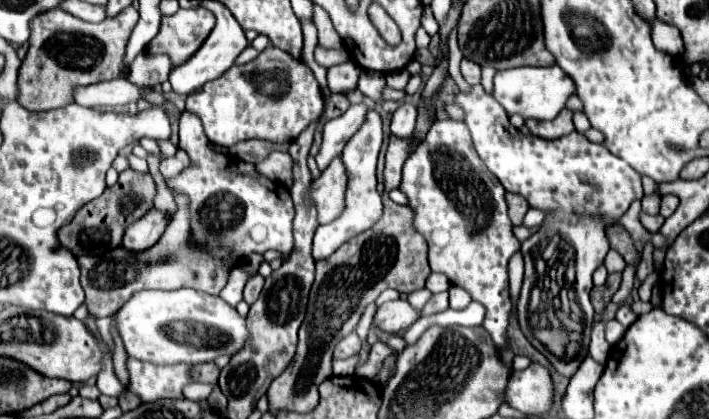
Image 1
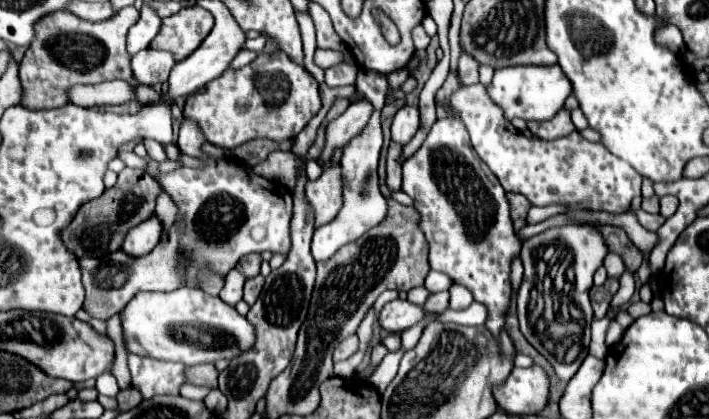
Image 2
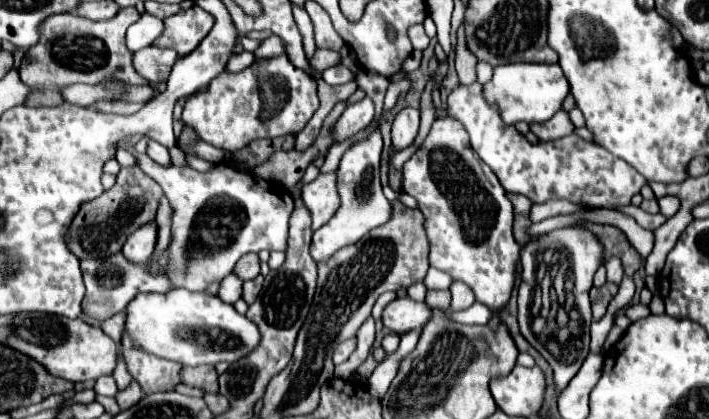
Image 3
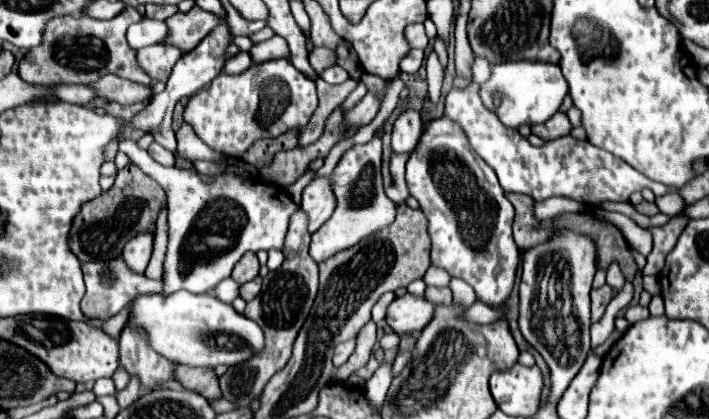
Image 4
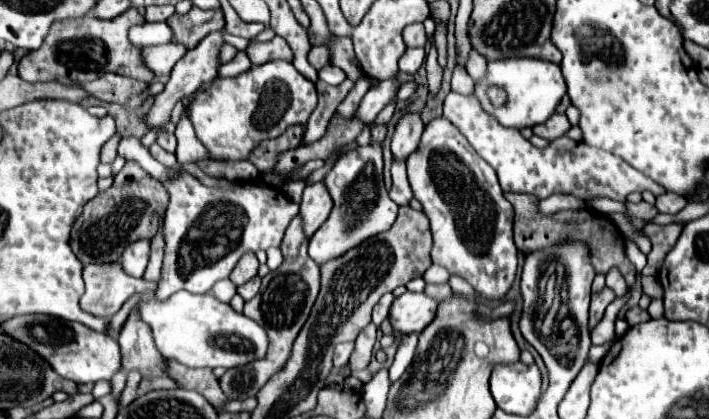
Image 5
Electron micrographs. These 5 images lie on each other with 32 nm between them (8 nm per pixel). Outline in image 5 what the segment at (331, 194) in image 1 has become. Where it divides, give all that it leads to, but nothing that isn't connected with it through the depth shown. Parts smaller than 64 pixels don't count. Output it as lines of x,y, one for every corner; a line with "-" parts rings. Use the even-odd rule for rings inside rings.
320,180
308,184
300,202
300,214
304,218
306,236
312,236
320,228
320,224
324,224
328,212
332,212
332,198
328,198
328,188
324,188
324,182

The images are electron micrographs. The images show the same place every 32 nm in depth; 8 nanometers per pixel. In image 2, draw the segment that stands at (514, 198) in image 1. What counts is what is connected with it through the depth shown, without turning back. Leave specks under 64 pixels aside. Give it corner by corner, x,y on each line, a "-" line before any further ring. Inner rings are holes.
506,194
506,198
510,204
510,216
512,216
514,228
520,230
522,226
526,226
526,212
530,208
530,202
520,194

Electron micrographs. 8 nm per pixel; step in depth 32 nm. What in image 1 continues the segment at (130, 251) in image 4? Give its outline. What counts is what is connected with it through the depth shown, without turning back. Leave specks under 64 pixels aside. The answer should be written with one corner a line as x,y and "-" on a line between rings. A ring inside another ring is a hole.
150,208
148,216
142,216
140,220
136,220
136,224
128,226
122,244
128,250
146,250
158,242
168,224
170,224
168,214
160,212
158,208

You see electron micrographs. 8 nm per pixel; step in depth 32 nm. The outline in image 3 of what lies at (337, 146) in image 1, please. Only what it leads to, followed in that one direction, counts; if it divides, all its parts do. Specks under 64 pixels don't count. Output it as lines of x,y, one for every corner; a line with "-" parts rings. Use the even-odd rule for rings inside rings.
364,98
356,104
348,106
344,110
344,114
338,118
338,122
332,126
332,132
330,132
332,144
352,138
360,130
364,130
372,118
374,118
374,104
370,98

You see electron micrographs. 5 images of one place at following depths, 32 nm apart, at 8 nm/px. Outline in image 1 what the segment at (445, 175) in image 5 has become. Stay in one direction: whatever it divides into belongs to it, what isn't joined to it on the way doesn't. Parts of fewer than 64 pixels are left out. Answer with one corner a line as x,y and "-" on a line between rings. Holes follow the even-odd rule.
436,120
428,130
424,142
406,160
402,168
400,190
406,194
408,206
414,212
416,232
420,232
426,238
428,262
432,272
448,276
450,282
462,286
474,302
480,302
486,308
486,320
482,326
500,350
508,348
506,328
512,310
508,294
508,260
520,248
520,242
512,234
512,222
508,218
508,206
504,200
506,190
496,180
496,176
488,174
486,166
478,158
468,126
456,120

